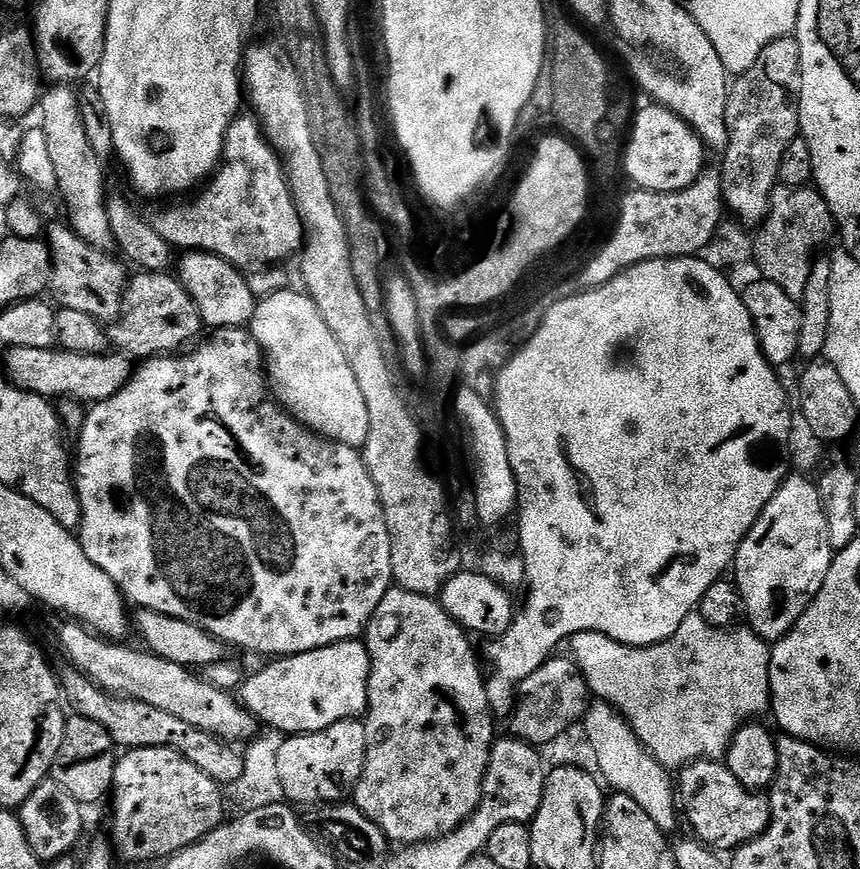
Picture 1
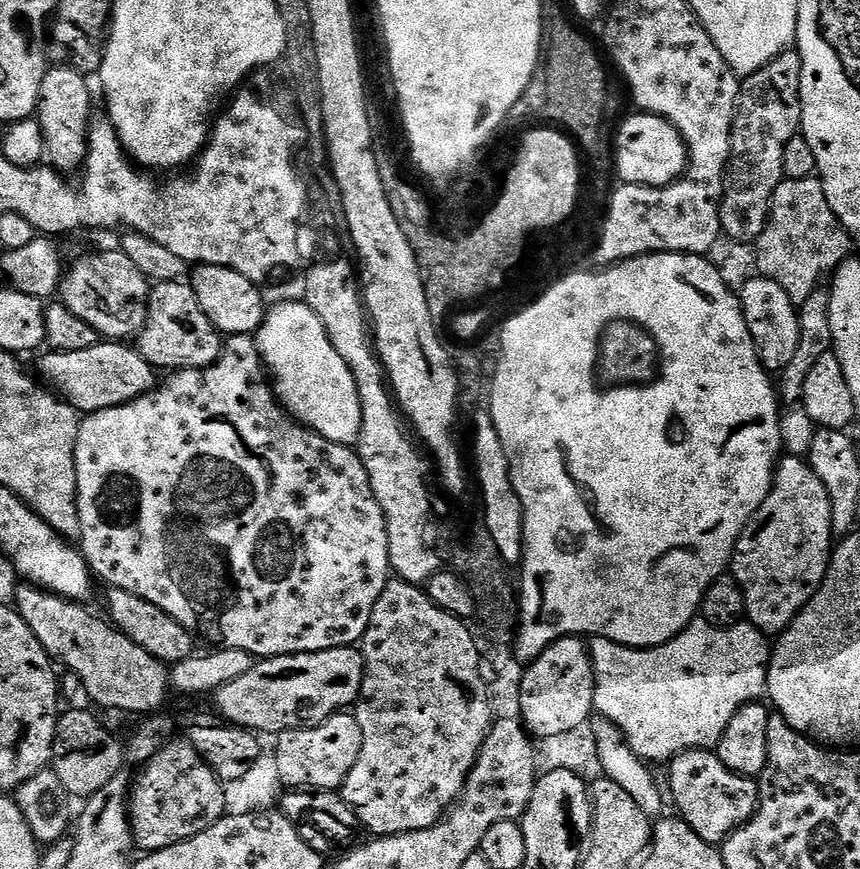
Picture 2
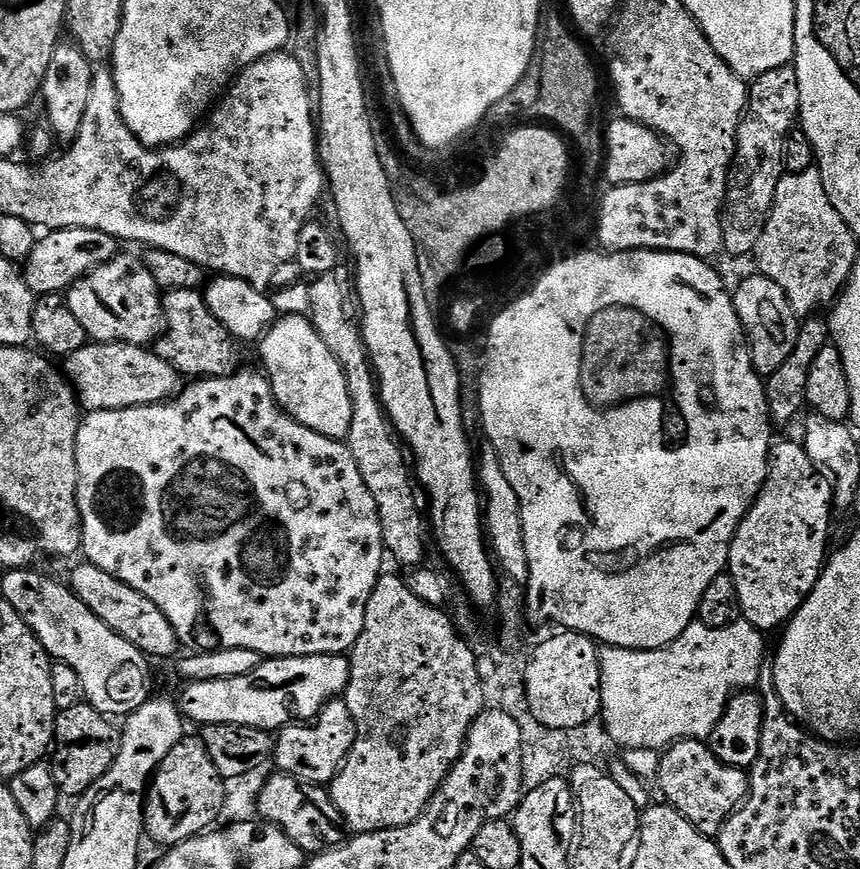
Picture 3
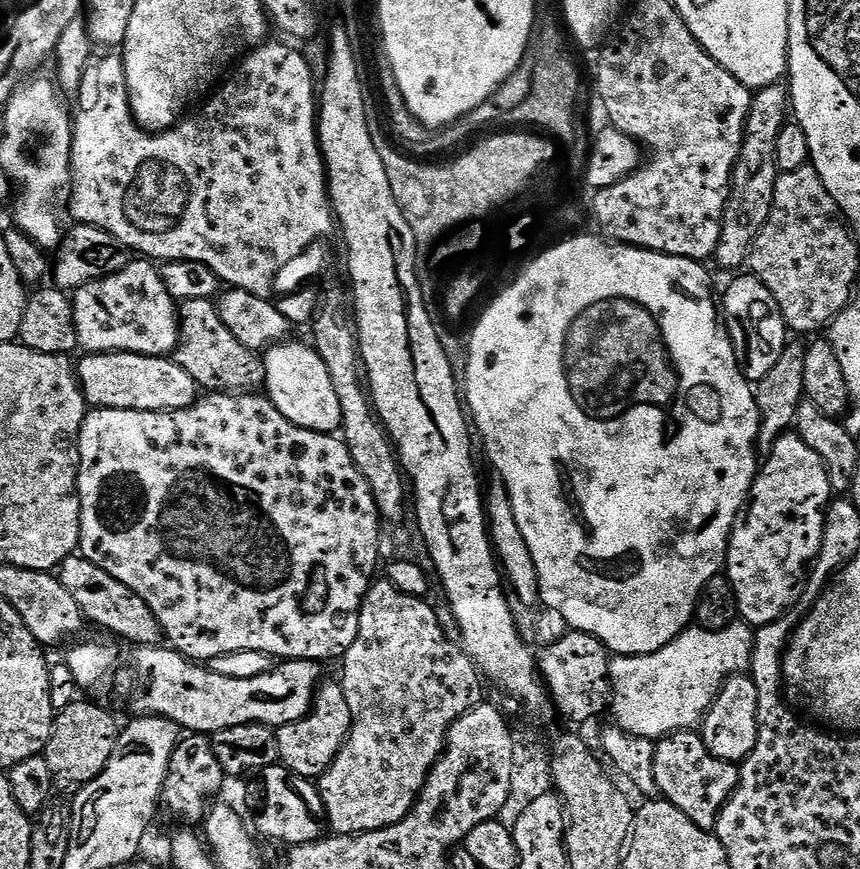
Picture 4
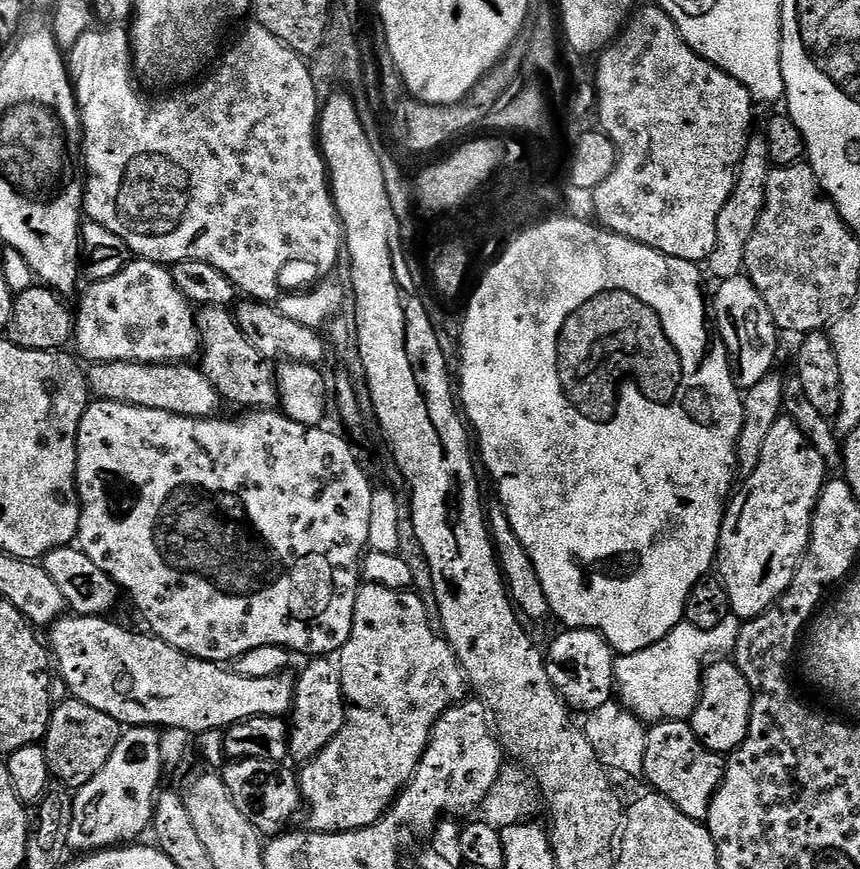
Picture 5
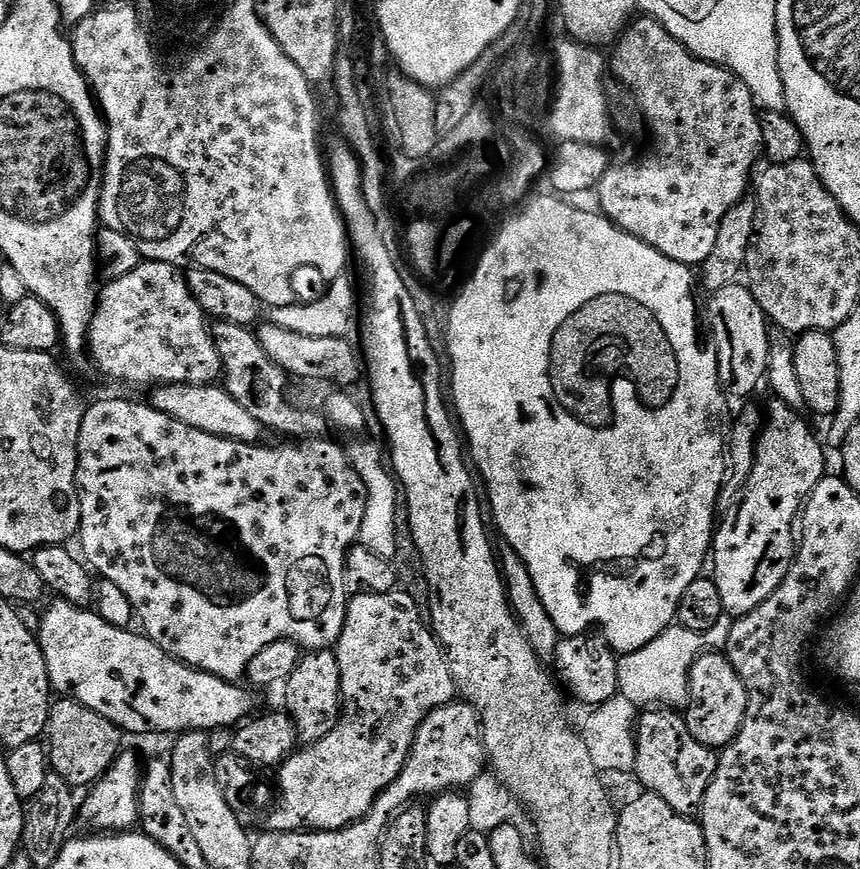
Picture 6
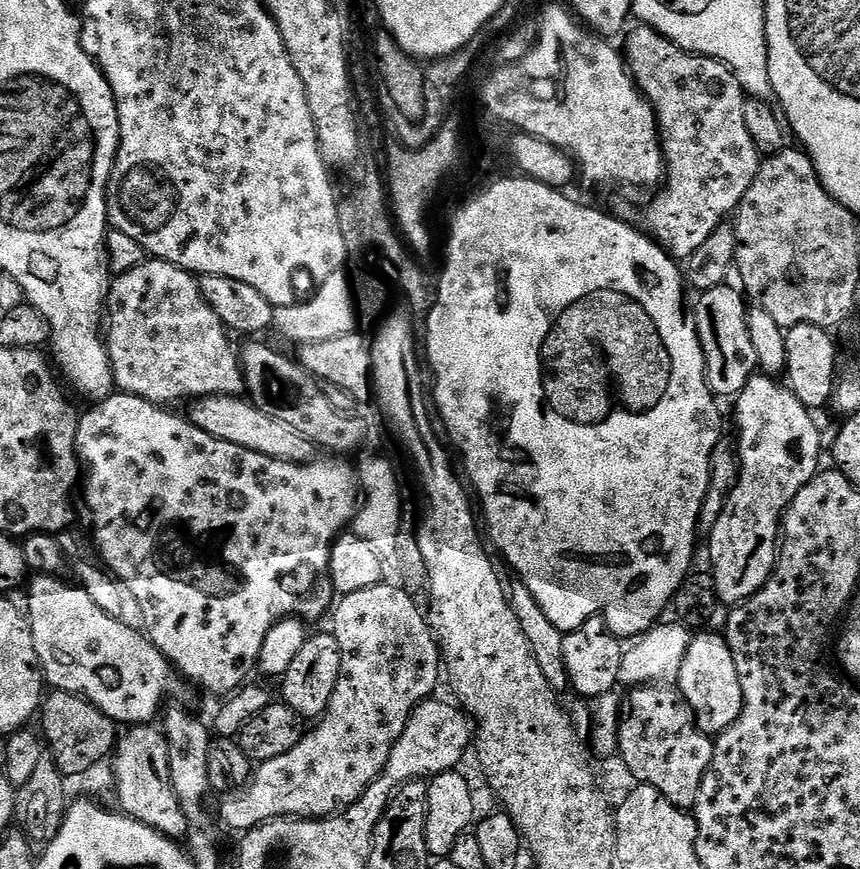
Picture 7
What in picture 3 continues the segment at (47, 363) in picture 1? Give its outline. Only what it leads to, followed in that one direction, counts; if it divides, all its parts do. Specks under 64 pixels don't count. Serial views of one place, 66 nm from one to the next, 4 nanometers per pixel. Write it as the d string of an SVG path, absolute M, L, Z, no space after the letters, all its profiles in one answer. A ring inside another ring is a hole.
M89 342L82 346L82 350L74 350L74 354L63 357L62 371L69 384L72 385L76 399L85 413L109 412L123 408L141 408L151 404L163 404L172 399L182 384L182 377L174 370L174 366L162 362L155 351L139 344L101 344Z

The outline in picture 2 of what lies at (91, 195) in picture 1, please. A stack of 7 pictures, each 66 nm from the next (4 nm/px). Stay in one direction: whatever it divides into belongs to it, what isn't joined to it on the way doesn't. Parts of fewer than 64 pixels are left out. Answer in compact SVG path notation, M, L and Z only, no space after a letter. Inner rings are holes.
M63 62L49 67L46 78L42 78L42 94L36 107L35 119L41 126L47 163L61 174L79 173L88 156L88 130L94 109L92 92L84 80L87 80L85 73Z

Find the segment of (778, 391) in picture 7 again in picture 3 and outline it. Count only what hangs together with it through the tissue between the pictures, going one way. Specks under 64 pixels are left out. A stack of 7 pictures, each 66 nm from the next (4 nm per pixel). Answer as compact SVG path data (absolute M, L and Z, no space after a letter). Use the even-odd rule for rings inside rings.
M773 443L768 477L732 539L727 575L738 590L740 615L765 634L783 629L814 590L829 555L832 481L816 469L803 443Z

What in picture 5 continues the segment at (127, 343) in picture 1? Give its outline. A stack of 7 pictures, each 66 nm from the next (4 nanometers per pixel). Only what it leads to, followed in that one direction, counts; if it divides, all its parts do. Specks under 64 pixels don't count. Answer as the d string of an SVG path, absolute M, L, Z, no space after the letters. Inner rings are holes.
M203 305L196 312L196 329L200 335L198 367L210 386L218 390L221 401L228 403L229 400L240 410L272 410L277 407L280 389L273 365L258 354L250 342L246 342L246 334L242 334L235 315L228 308Z

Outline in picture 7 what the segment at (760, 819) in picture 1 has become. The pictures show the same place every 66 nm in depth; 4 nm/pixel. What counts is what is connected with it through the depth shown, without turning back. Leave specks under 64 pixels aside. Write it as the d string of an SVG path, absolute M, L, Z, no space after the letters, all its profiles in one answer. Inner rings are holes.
M636 686L627 693L617 730L618 755L636 779L637 785L649 784L658 790L674 806L683 810L695 809L698 790L702 790L702 778L714 758L714 740L698 730L694 714L685 702L683 694L672 686Z

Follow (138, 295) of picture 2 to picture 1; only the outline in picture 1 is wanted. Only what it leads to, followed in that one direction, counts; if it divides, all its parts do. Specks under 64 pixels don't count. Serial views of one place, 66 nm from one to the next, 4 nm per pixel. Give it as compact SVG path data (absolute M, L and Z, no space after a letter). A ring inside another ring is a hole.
M64 222L47 225L46 243L52 254L52 277L48 283L51 299L60 308L90 314L101 322L115 321L124 310L124 290L130 279L129 273L124 273L125 265L115 255L112 257L111 251L90 246Z

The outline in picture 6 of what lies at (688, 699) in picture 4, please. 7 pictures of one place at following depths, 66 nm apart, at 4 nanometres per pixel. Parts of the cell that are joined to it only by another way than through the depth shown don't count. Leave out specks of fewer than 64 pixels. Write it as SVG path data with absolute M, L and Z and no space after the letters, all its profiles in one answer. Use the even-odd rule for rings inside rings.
M725 615L708 632L695 632L679 626L673 626L658 634L654 642L642 646L633 652L623 653L617 659L618 692L637 706L684 706L688 703L688 683L690 670L699 656L703 656L707 647L720 650L727 645L732 629L733 617Z

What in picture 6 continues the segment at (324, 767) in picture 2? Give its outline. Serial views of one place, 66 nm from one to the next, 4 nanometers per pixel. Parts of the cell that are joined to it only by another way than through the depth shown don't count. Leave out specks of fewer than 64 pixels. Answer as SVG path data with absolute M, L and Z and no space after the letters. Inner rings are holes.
M312 650L301 655L298 666L294 666L294 674L284 681L284 704L296 727L296 738L301 745L307 746L318 742L340 721L340 671L338 658L332 650Z

